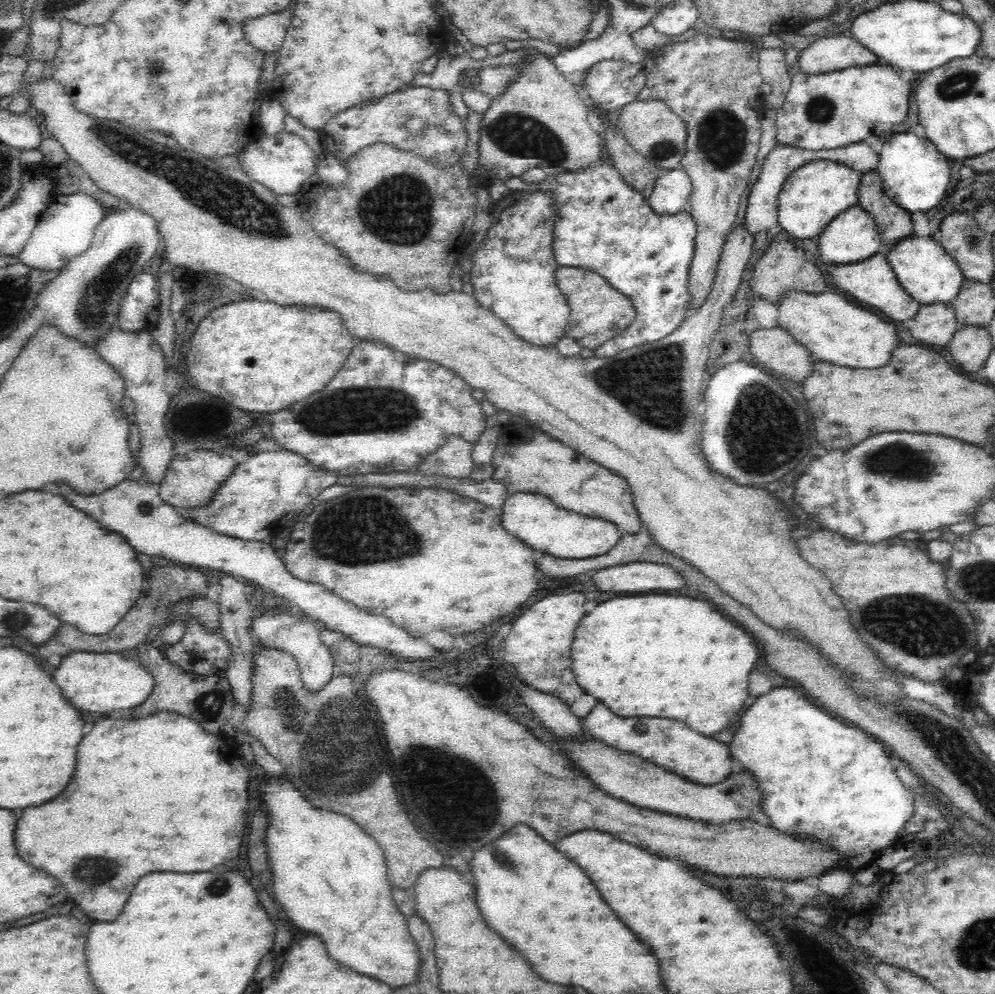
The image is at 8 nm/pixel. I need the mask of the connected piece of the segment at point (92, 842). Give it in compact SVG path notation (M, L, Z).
M156 712L152 716L146 716L146 720L142 718L142 720L134 720L134 722L128 722L125 719L98 722L80 740L80 746L76 748L76 770L74 770L70 784L66 786L66 790L42 806L26 808L22 812L22 816L18 818L18 826L16 826L16 834L14 834L16 852L24 862L34 864L36 868L42 868L50 876L58 878L60 884L68 890L70 900L74 900L80 906L80 910L86 912L86 916L90 916L92 920L106 920L106 922L114 920L122 912L122 908L128 900L128 892L132 892L132 888L136 886L140 876L144 876L148 872L206 872L222 862L232 860L238 854L240 840L244 836L244 826L246 826L244 810L246 810L246 800L248 800L250 777L246 771L246 763L236 755L235 747L222 733L210 734L202 730L195 720L184 718L174 712Z

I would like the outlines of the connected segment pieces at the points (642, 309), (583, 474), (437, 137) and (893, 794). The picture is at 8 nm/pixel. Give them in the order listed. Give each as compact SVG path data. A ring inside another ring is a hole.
M607 161L577 171L547 175L542 182L532 184L528 192L541 192L551 200L555 214L551 247L557 264L560 267L582 267L597 272L614 290L626 296L634 307L634 320L622 332L594 349L595 358L606 359L624 350L658 343L684 322L690 308L686 286L696 236L696 222L687 210L674 216L658 216L652 212L643 193L632 188L620 171Z
M534 428L528 438L508 438L508 442L495 446L493 457L489 463L493 470L491 479L504 485L506 494L536 494L549 498L554 504L566 510L580 513L584 516L596 517L602 520L613 522L624 533L632 534L638 532L642 527L639 514L633 503L633 494L627 481L609 468L600 468L596 461L590 460L587 456L580 454L575 448L554 440L548 433Z
M408 88L392 92L374 104L368 106L353 105L346 112L336 114L319 136L324 150L332 150L336 160L345 161L357 150L375 143L383 143L400 152L407 152L421 158L428 164L452 168L458 162L465 161L465 152L469 148L467 134L462 118L454 112L454 106L448 99L448 91L424 88Z
M776 688L760 696L740 718L740 728L730 742L732 756L744 766L760 790L760 810L774 828L822 838L828 846L862 854L860 868L876 858L882 848L898 841L902 826L913 811L912 793L896 776L886 752L860 728L850 728L824 714L790 688Z

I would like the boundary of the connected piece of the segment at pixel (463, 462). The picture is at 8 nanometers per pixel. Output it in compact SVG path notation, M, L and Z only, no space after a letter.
M448 435L443 443L417 466L422 473L444 475L450 478L469 478L475 468L470 444L463 436Z

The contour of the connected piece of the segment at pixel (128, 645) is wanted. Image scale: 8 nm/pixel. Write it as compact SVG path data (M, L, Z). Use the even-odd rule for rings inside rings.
M173 564L152 566L144 570L144 582L146 582L146 588L140 592L136 604L128 610L128 614L120 620L120 624L104 636L88 636L74 628L72 630L72 652L122 652L122 650L132 650L146 642L159 645L162 630L178 618L178 614L174 614L176 612L174 608L178 608L178 604L190 606L190 602L198 598L208 600L208 591L213 590L206 574L198 570L176 568Z

